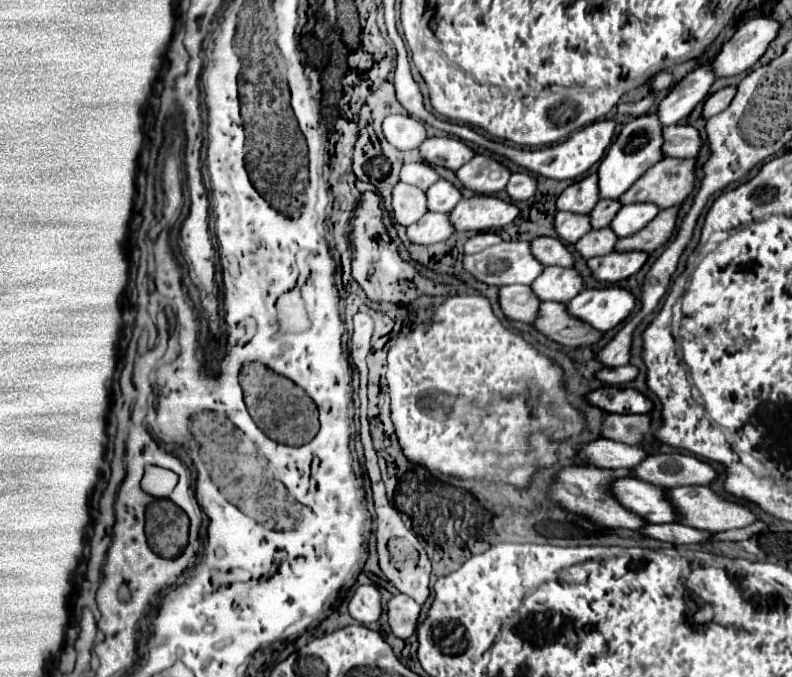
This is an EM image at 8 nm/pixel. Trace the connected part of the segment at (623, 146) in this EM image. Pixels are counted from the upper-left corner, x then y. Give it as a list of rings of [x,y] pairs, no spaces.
[[[648,114],[642,118],[632,120],[626,124],[620,132],[620,136],[614,140],[614,144],[608,148],[604,160],[600,162],[596,174],[598,174],[598,190],[600,190],[600,200],[604,198],[618,198],[624,194],[650,166],[660,162],[664,158],[662,154],[662,124],[658,122],[656,114]]]

